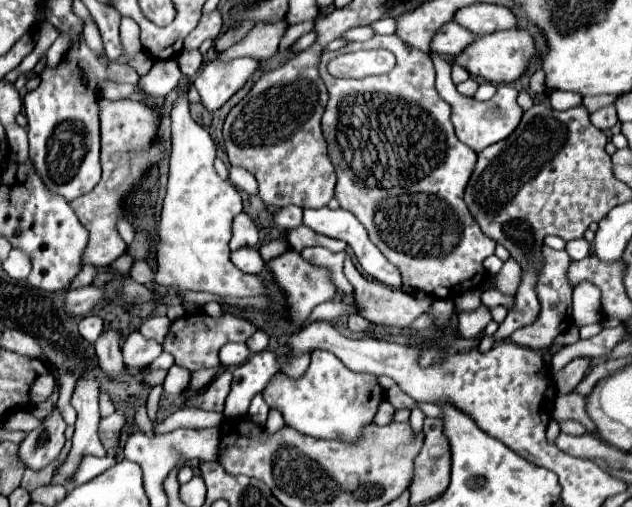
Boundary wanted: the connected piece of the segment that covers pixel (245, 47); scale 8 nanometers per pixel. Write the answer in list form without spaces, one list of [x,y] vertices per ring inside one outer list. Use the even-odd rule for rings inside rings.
[[[282,19],[274,27],[260,27],[256,25],[256,31],[252,29],[240,43],[230,47],[224,53],[218,53],[218,59],[228,61],[234,57],[254,57],[258,61],[264,61],[272,57],[278,49],[278,43],[286,31],[286,21]]]

